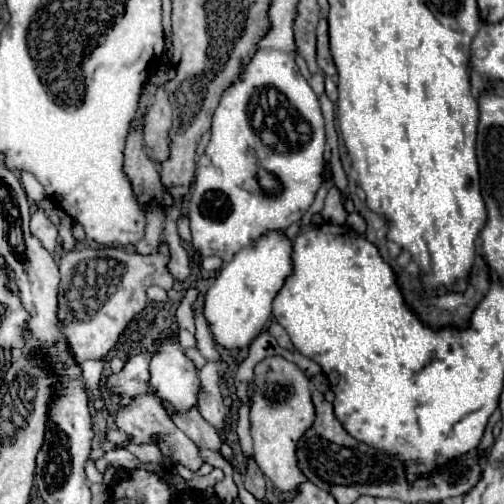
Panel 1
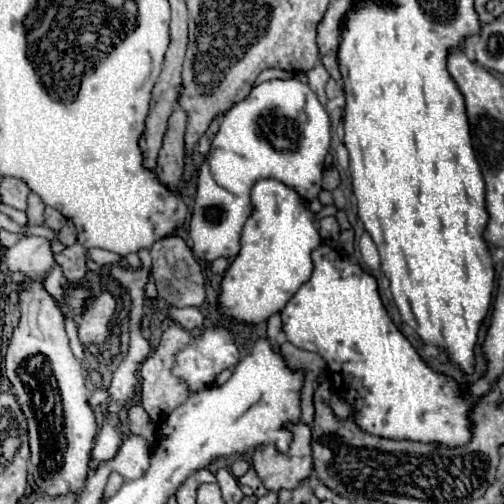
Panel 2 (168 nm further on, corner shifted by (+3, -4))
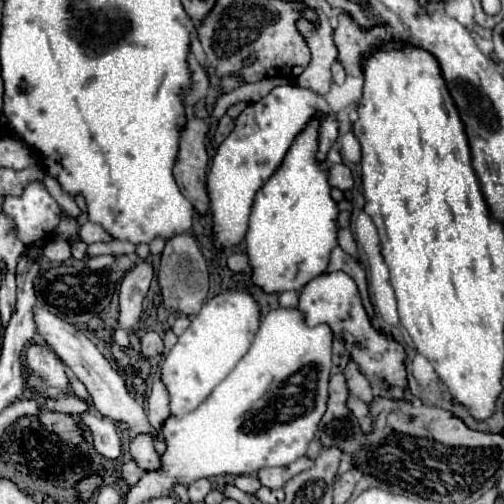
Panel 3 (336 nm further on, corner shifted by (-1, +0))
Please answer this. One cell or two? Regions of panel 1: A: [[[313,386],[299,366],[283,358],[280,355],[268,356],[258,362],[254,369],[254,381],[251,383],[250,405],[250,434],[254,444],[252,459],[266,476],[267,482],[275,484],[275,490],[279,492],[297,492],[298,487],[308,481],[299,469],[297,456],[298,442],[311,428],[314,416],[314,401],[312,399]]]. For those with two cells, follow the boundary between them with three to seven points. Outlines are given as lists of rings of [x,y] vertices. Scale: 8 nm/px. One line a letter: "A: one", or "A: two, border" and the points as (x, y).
A: one

